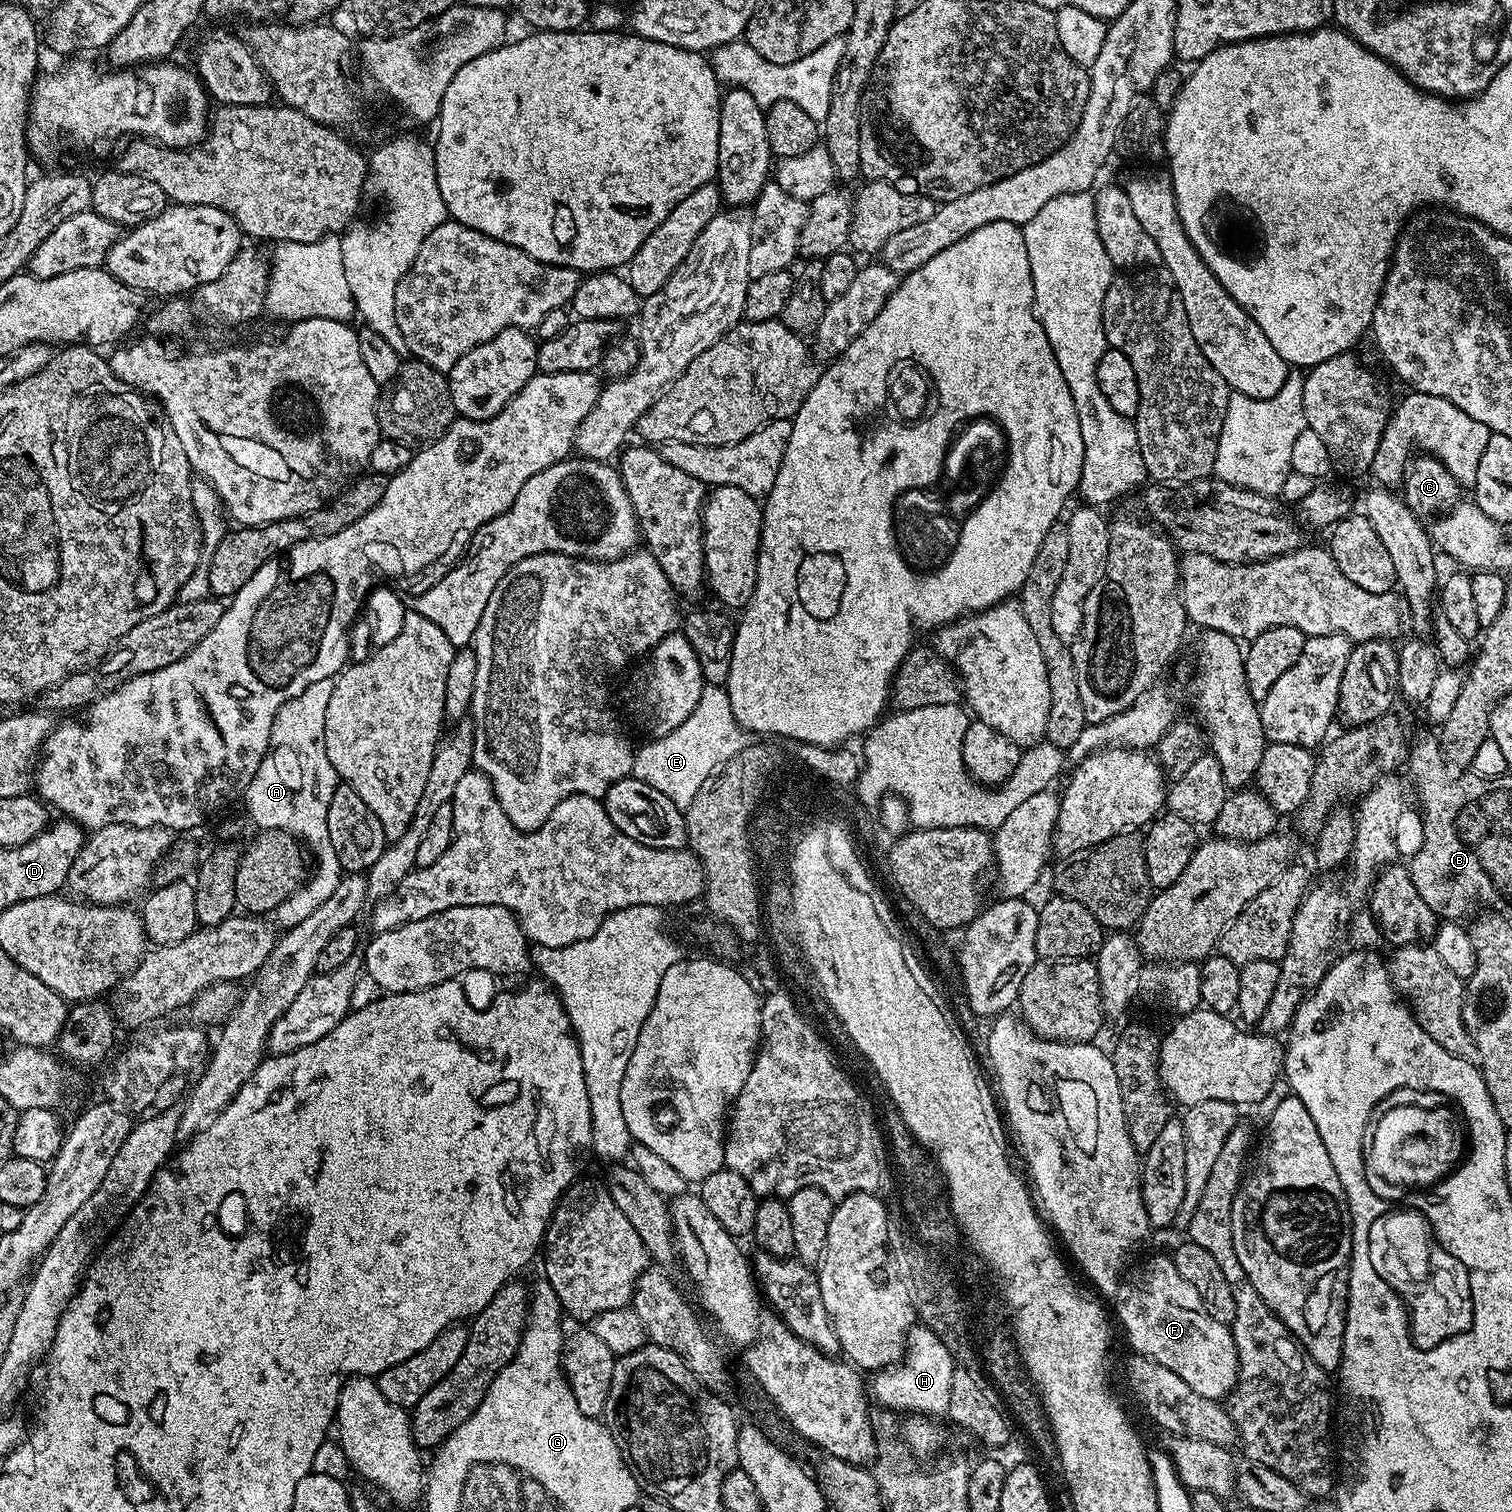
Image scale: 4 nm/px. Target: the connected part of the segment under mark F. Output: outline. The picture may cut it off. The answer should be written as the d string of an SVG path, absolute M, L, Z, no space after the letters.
M1171 1255L1156 1256L1144 1264L1144 1269L1133 1278L1132 1281L1121 1283L1115 1297L1116 1316L1132 1343L1132 1352L1145 1356L1148 1360L1156 1360L1166 1370L1174 1370L1194 1394L1202 1394L1202 1398L1220 1402L1231 1393L1232 1387L1236 1385L1236 1375L1240 1369L1238 1354L1234 1346L1232 1329L1222 1322L1214 1322L1202 1306L1202 1298L1198 1298L1198 1290L1178 1274Z

